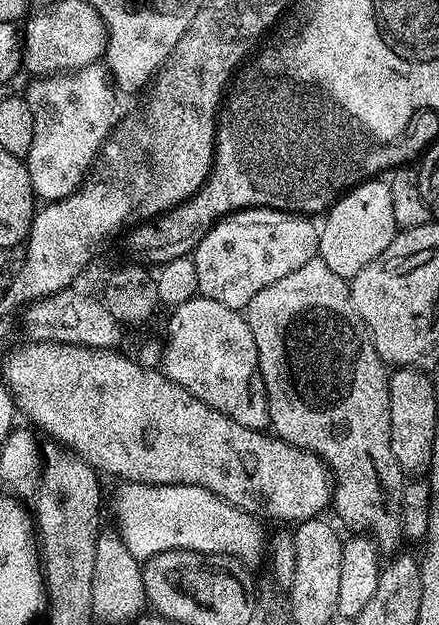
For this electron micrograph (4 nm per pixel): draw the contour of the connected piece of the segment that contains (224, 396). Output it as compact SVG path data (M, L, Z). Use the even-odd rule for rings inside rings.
M200 294L189 299L185 304L174 307L173 314L175 316L171 320L171 328L175 331L175 346L164 347L161 363L164 374L202 403L215 408L223 415L228 415L247 428L264 431L270 425L267 393L264 378L259 372L256 341L246 317L240 311L220 304L217 300L209 300Z

